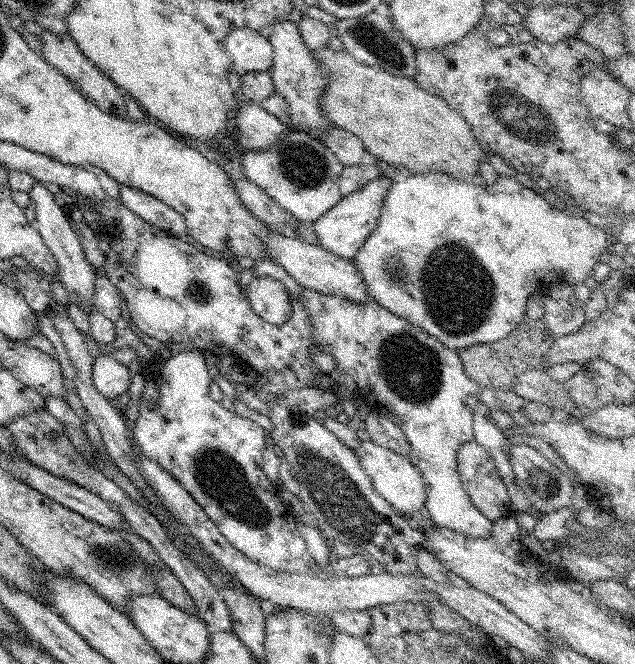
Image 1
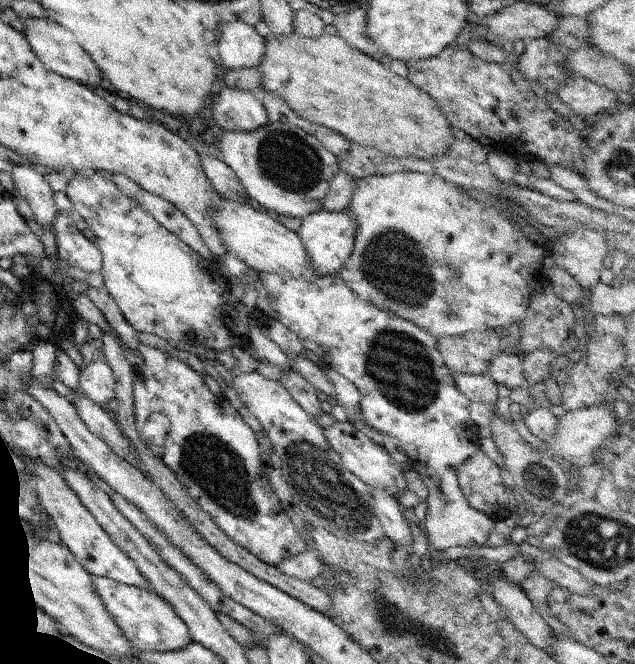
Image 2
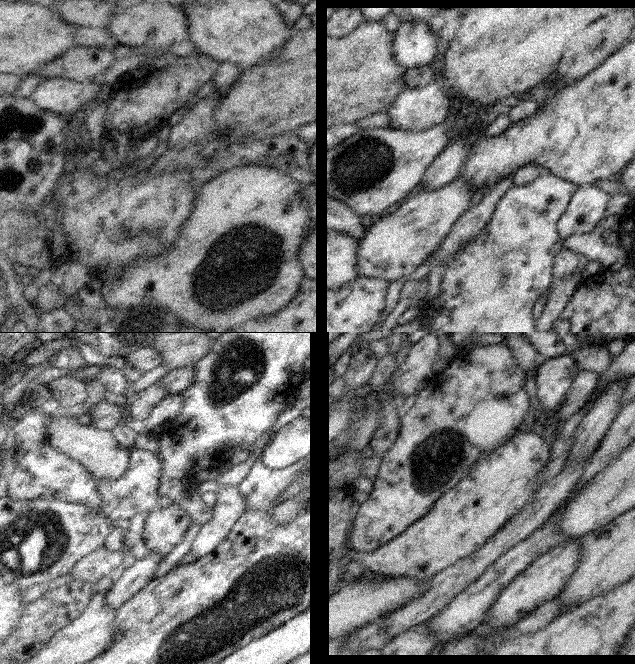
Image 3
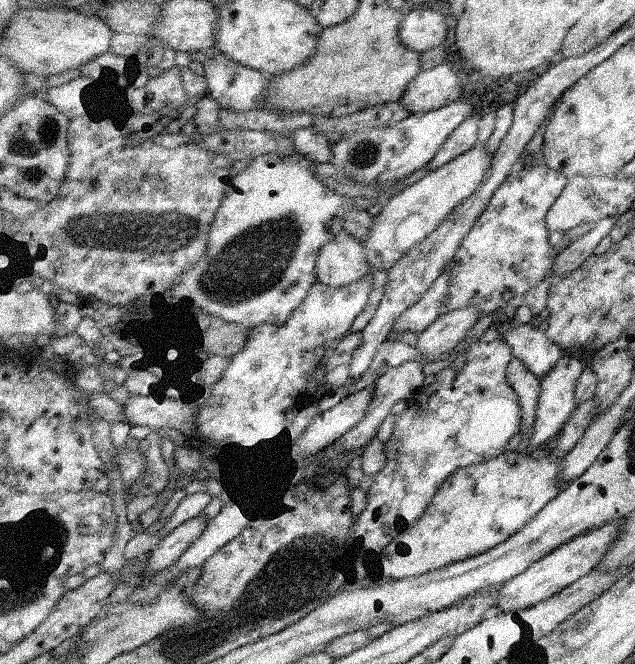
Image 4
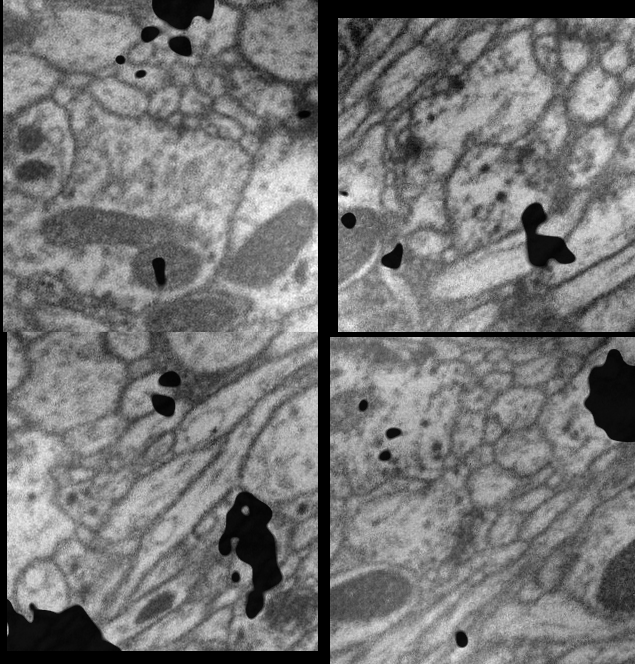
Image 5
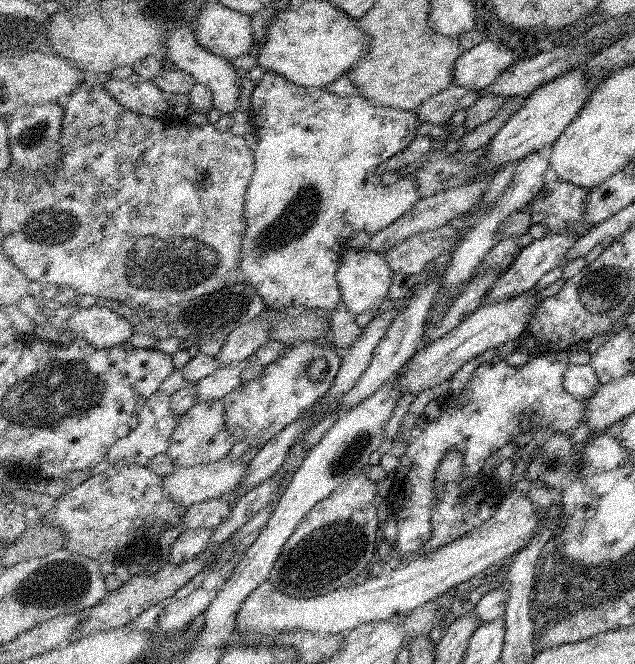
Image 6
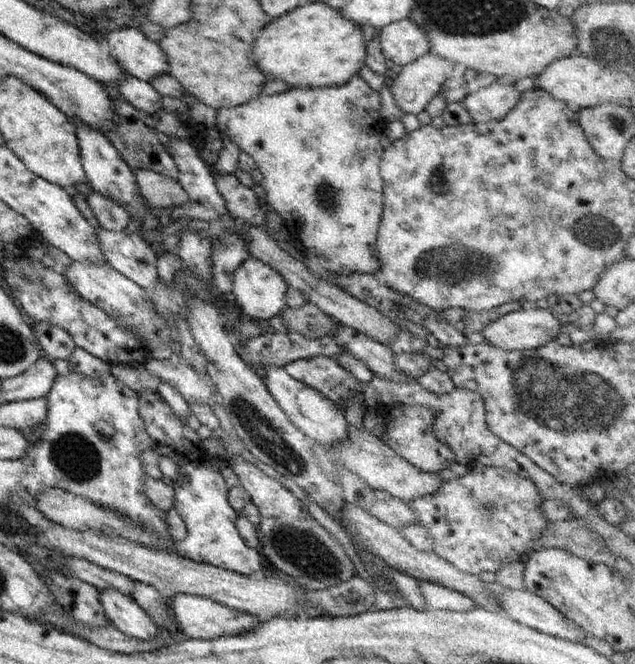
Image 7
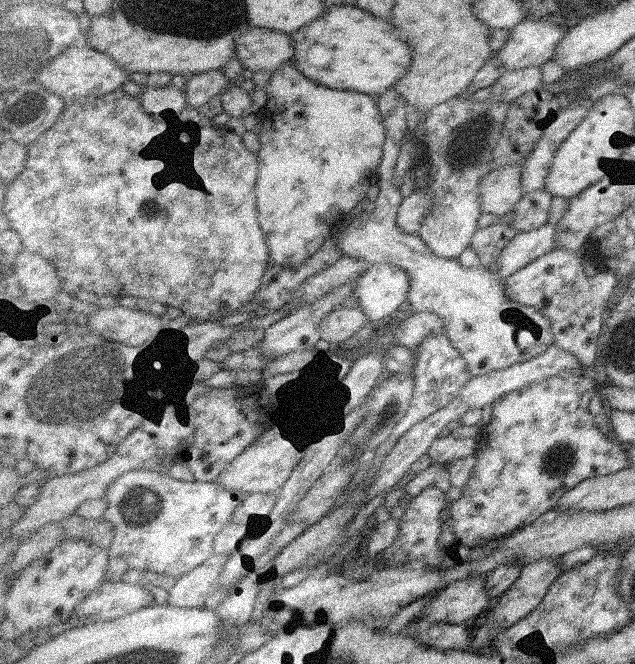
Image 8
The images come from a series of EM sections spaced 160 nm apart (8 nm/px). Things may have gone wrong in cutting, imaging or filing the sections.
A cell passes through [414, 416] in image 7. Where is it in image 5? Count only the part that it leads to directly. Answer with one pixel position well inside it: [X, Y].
[526, 452]

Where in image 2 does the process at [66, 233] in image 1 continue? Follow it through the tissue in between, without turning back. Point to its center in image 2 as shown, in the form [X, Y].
[28, 184]

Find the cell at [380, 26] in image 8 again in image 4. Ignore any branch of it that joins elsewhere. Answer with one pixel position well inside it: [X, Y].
[260, 30]

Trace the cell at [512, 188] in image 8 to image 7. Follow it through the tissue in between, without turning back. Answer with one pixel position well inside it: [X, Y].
[157, 192]

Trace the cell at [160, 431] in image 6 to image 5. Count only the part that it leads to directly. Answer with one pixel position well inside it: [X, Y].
[469, 434]

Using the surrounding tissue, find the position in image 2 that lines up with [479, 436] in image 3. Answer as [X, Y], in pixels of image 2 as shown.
[166, 446]

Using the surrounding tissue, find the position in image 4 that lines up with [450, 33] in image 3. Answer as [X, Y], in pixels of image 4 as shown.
[441, 26]

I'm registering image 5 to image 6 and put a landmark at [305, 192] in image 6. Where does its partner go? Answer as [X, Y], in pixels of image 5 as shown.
[308, 191]

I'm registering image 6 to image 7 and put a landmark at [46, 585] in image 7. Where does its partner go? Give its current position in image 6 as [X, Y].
[584, 590]

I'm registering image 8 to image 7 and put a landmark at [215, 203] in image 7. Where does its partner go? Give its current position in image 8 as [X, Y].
[421, 205]

